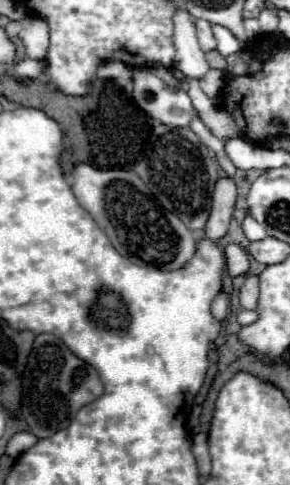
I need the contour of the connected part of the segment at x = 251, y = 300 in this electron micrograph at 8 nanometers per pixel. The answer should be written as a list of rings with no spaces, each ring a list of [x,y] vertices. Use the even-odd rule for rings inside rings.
[[[247,275],[245,285],[239,291],[241,307],[243,309],[255,309],[257,307],[257,295],[259,295],[259,279],[253,275]]]

